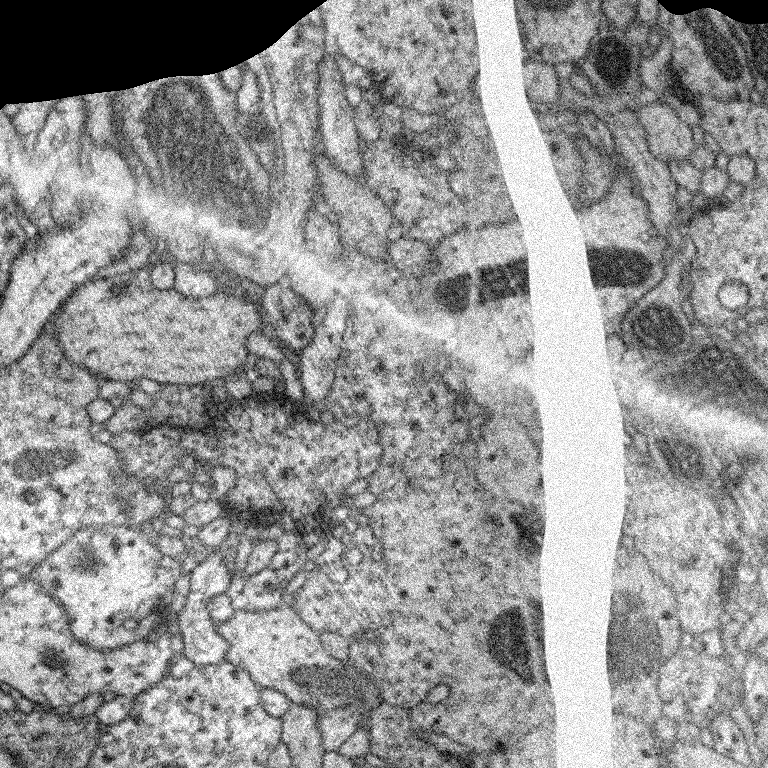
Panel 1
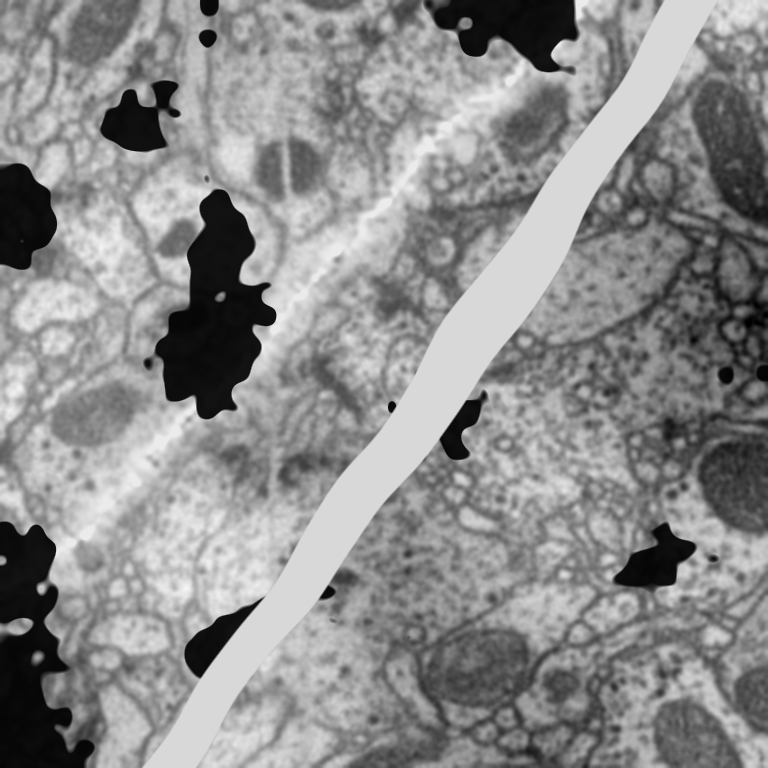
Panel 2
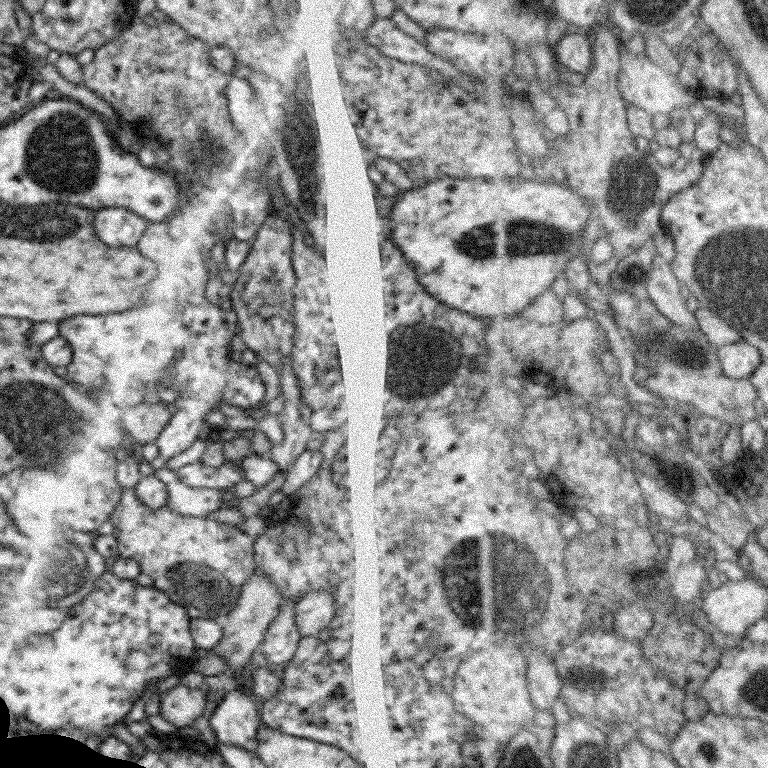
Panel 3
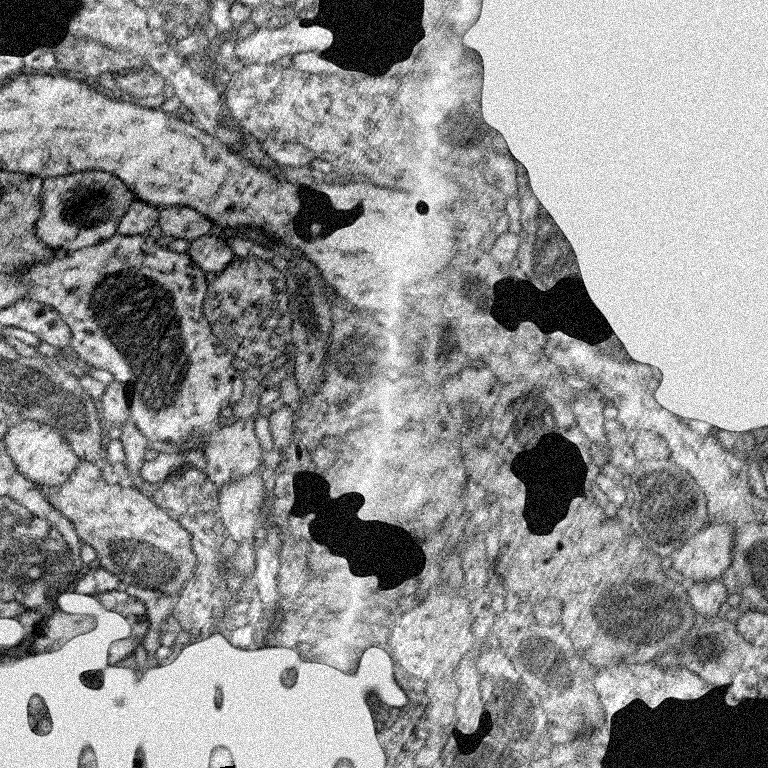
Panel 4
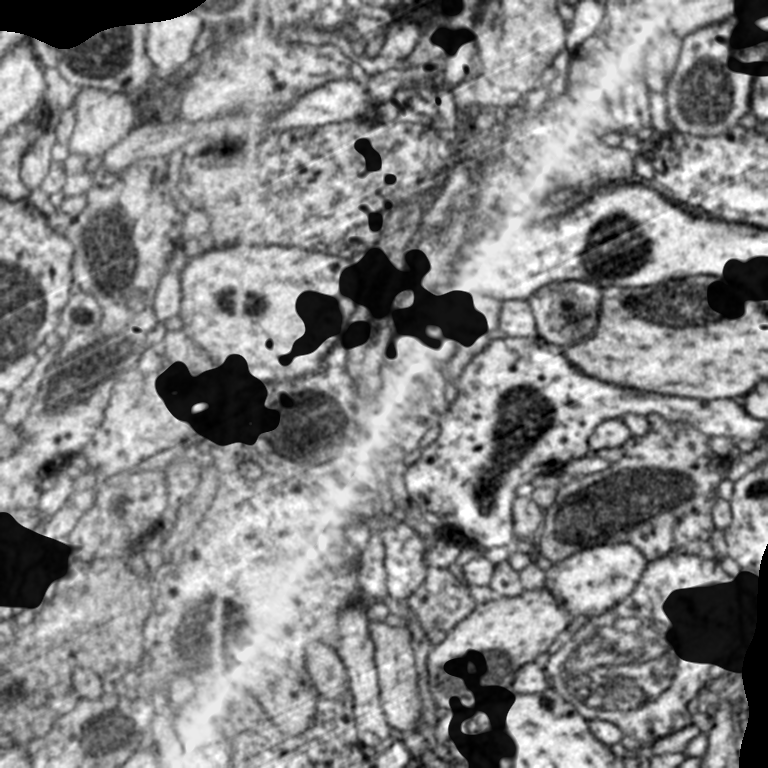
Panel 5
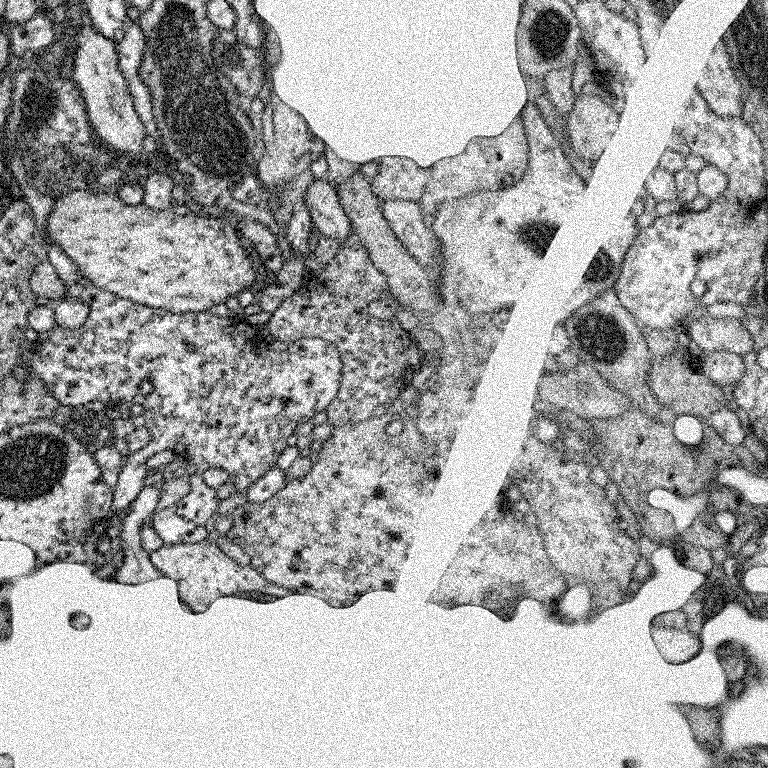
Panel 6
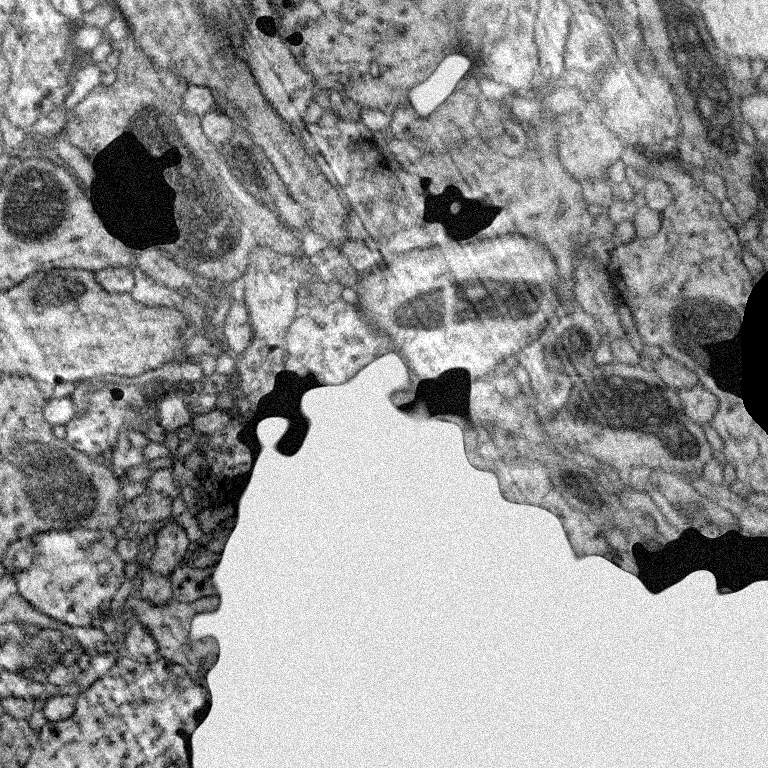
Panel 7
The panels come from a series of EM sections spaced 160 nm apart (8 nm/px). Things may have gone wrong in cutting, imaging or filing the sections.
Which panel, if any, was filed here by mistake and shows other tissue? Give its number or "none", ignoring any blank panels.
none

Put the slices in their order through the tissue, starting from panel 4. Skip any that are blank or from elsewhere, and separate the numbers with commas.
4, 5, 3, 7, 1, 6, 2

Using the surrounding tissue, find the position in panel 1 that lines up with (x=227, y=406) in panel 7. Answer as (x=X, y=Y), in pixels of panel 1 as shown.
(x=276, y=406)

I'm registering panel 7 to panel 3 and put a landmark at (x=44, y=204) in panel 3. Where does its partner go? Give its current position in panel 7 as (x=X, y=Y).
(x=34, y=269)

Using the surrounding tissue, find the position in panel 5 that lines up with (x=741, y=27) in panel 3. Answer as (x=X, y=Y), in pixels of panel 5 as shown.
(x=5, y=68)

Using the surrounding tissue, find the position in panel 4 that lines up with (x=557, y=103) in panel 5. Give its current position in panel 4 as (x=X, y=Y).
(x=128, y=13)

